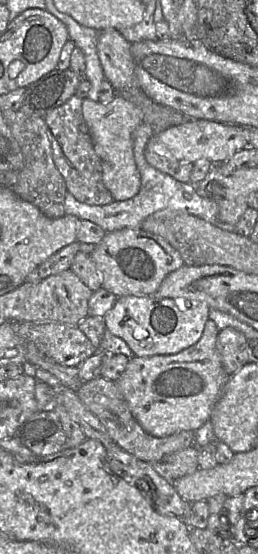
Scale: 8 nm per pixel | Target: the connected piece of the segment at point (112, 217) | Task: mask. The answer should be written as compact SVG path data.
M143 121L134 132L134 157L141 174L141 187L134 197L123 201L114 201L107 205L87 205L77 201L67 192L64 200L66 214L73 215L80 221L90 221L98 225L106 233L109 233L122 229L138 229L148 216L167 209L197 216L225 231L236 233L234 225L222 222L218 218L219 210L215 200L200 196L195 190L195 185L191 182L178 181L174 177L157 170L147 162L145 149L151 135L151 126Z

